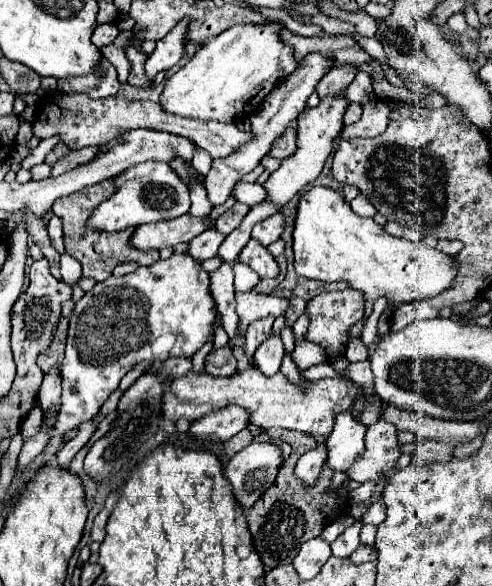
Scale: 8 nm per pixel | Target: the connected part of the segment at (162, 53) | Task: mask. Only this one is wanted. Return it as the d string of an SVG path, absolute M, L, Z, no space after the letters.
M188 18L180 20L162 40L156 42L156 50L146 60L146 76L154 78L160 70L172 68L182 56L188 42Z

